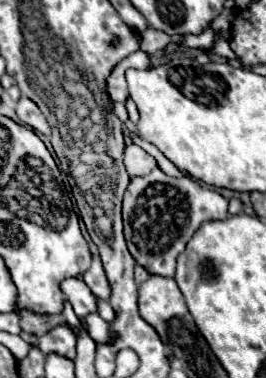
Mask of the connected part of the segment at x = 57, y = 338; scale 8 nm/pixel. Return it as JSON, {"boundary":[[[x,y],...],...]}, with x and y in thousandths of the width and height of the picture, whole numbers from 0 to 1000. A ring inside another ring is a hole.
{"boundary":[[[229,857],[229,862],[184,873],[184,884],[147,894],[147,921],[169,942],[207,931],[222,942],[274,952],[282,947],[282,899],[289,899],[289,889],[259,873],[259,862]]]}

